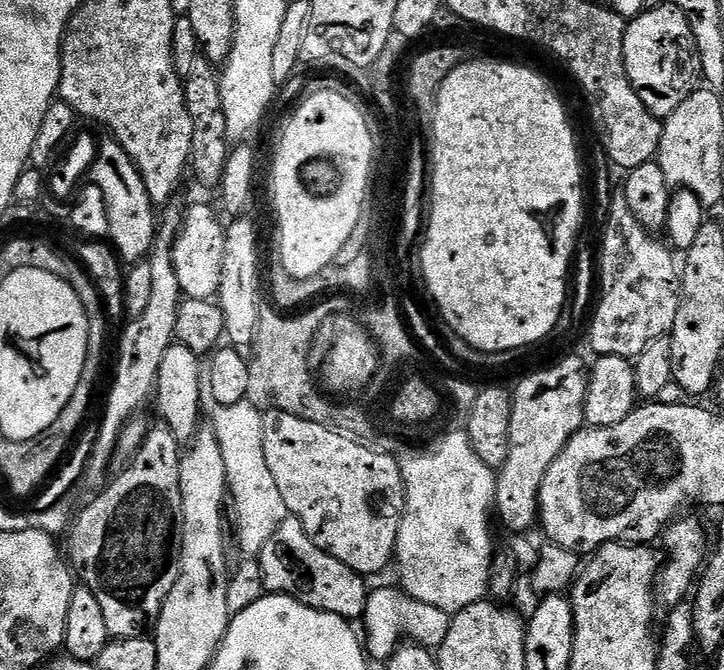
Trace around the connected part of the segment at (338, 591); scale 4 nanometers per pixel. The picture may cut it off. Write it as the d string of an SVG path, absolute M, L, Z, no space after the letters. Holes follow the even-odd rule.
M285 534L276 536L273 543L265 546L263 551L258 554L261 574L264 577L265 589L273 593L294 594L297 600L304 604L309 604L319 612L329 612L335 616L342 617L343 620L356 622L363 617L367 610L369 586L365 577L348 568L342 562L338 562L329 552L324 552L306 534L301 535L301 540L293 542ZM280 548L288 548L292 555L292 561L284 560L280 557ZM284 580L288 580L284 584Z

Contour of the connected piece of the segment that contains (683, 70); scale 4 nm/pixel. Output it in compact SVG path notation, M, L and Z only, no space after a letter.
M662 2L627 21L624 29L626 74L642 102L655 116L666 118L702 84L698 46L688 16L672 2Z

